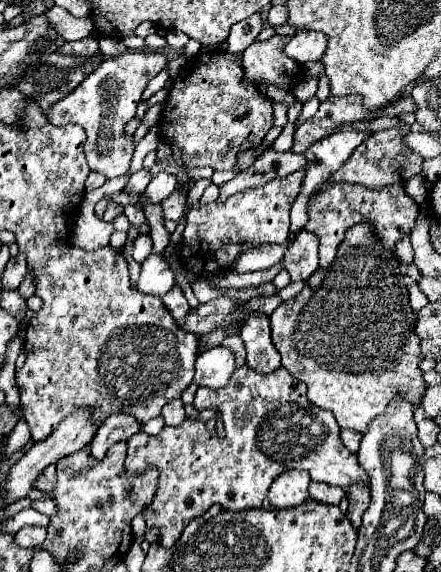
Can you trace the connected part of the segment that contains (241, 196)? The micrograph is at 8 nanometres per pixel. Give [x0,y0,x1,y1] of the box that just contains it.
[162,170,304,278]

